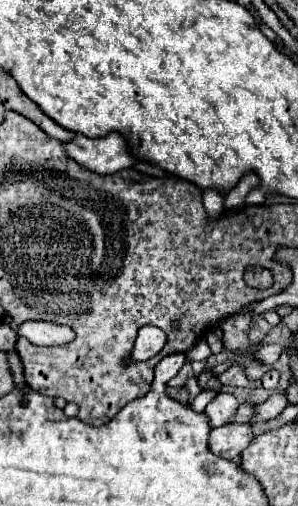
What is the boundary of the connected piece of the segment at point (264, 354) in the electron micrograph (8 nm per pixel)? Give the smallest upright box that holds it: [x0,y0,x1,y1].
[256,345,282,365]

